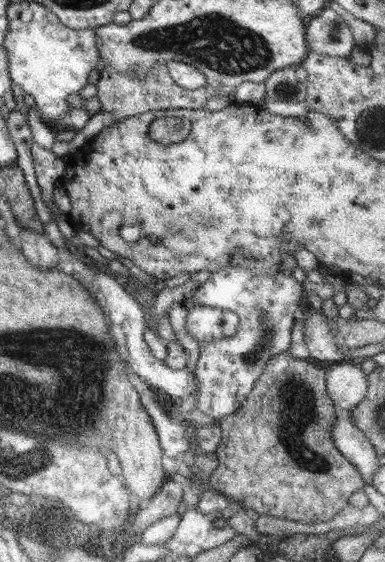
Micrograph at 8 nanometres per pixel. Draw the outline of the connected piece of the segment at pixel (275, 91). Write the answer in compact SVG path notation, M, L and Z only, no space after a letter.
M294 67L280 69L266 78L265 98L272 101L305 101L307 89L296 77Z

